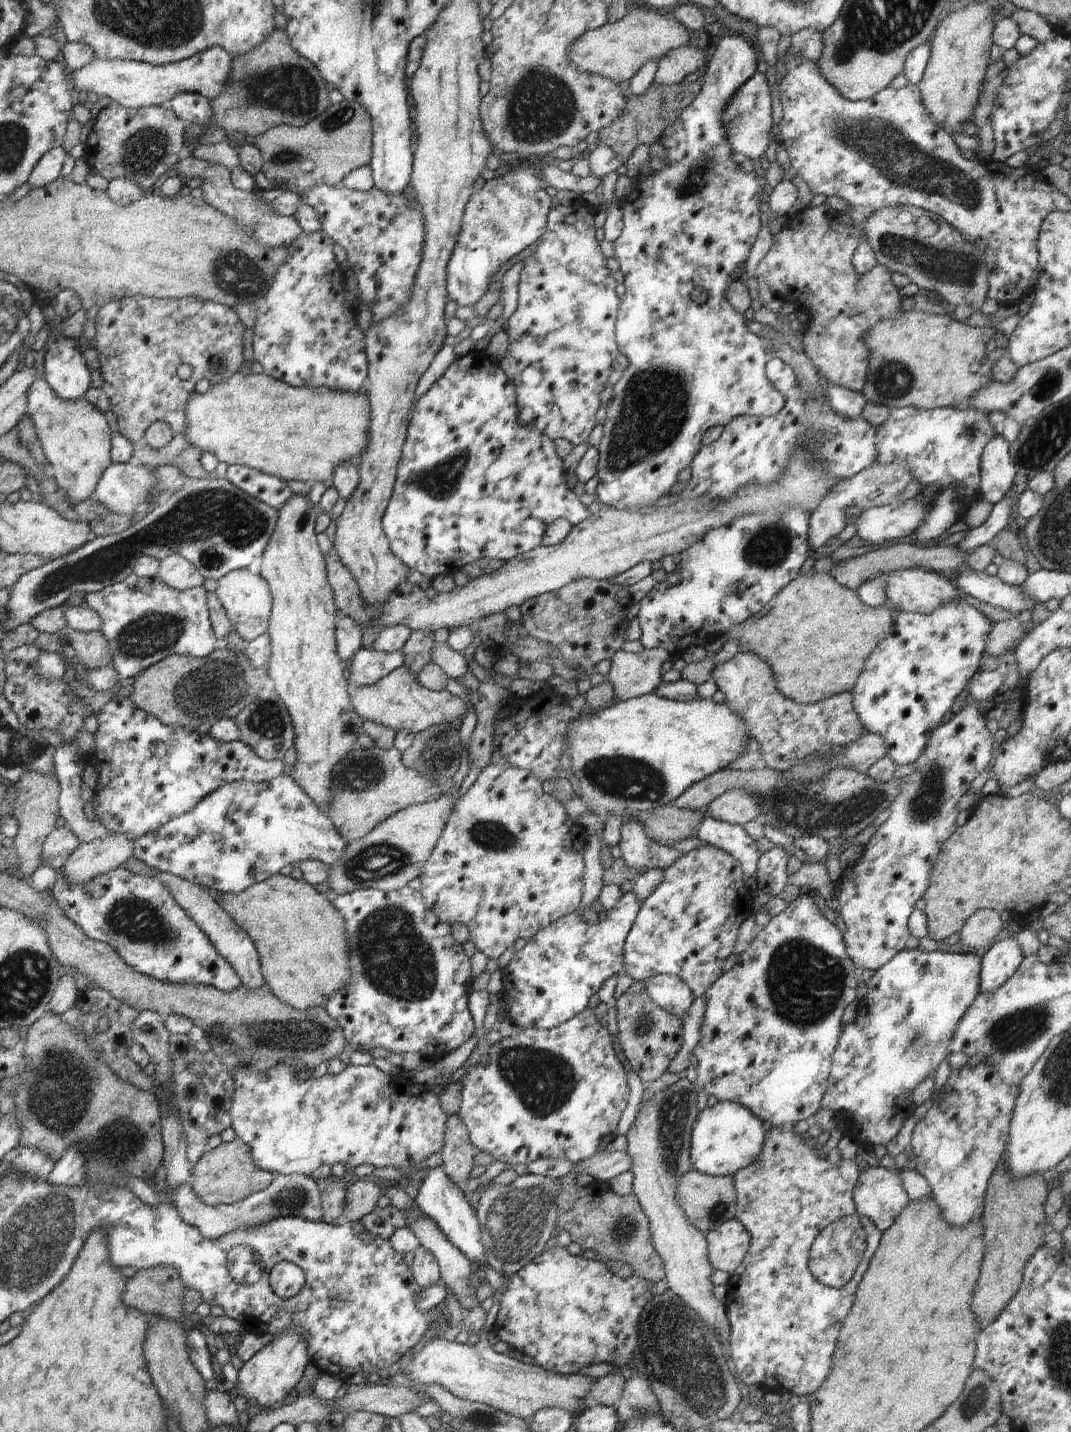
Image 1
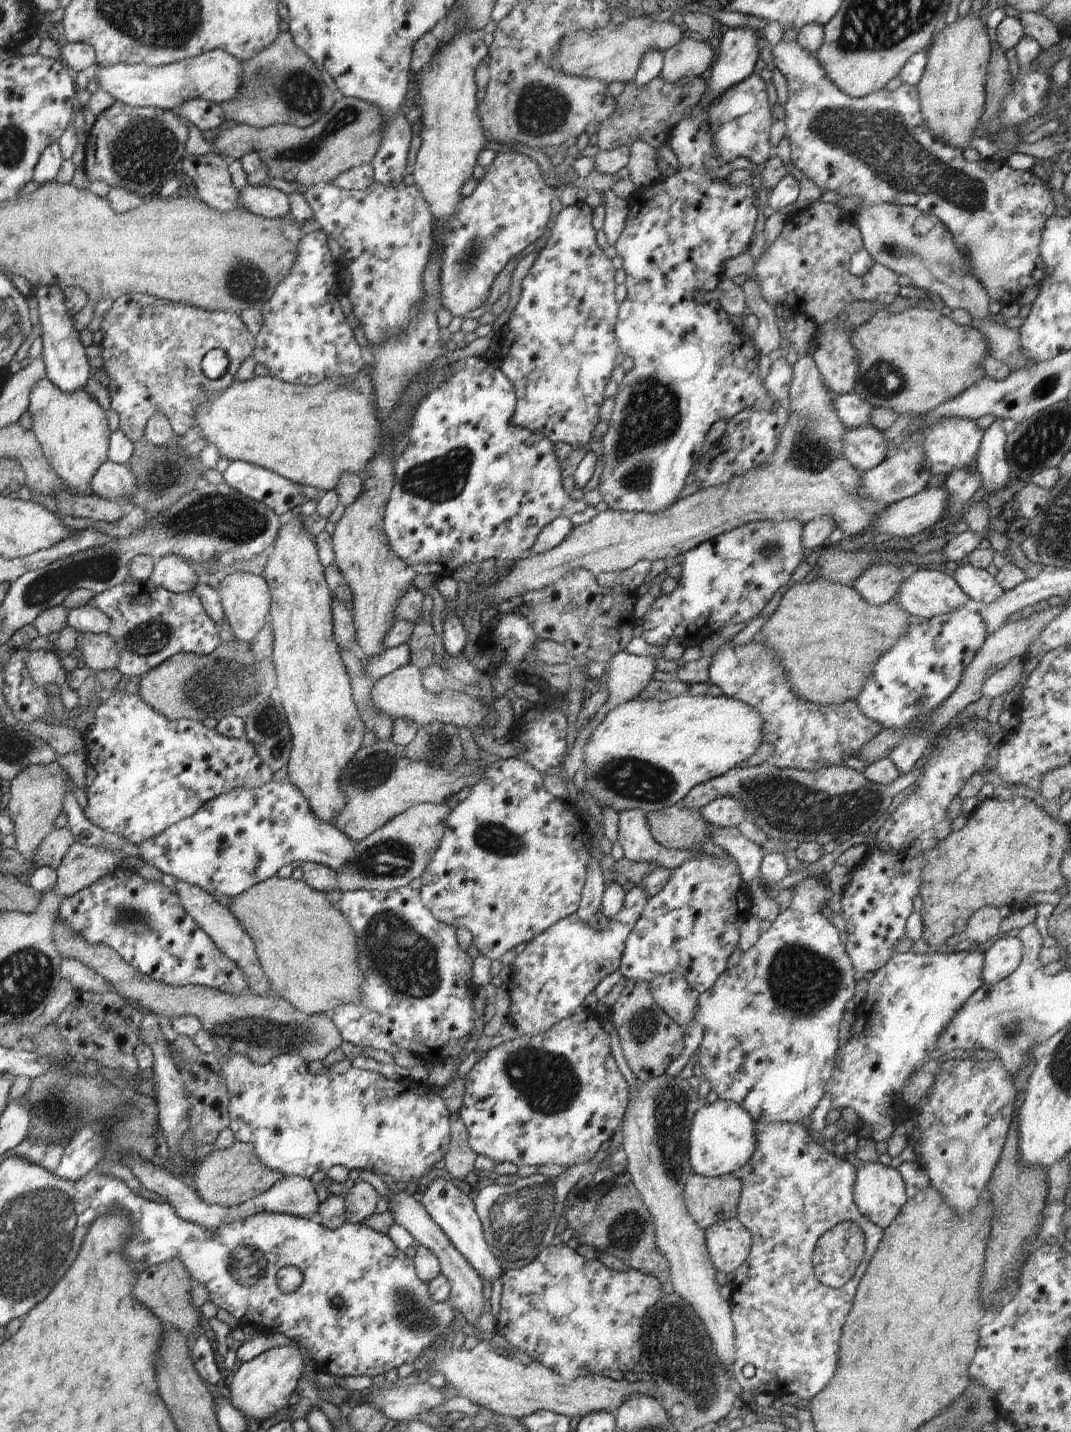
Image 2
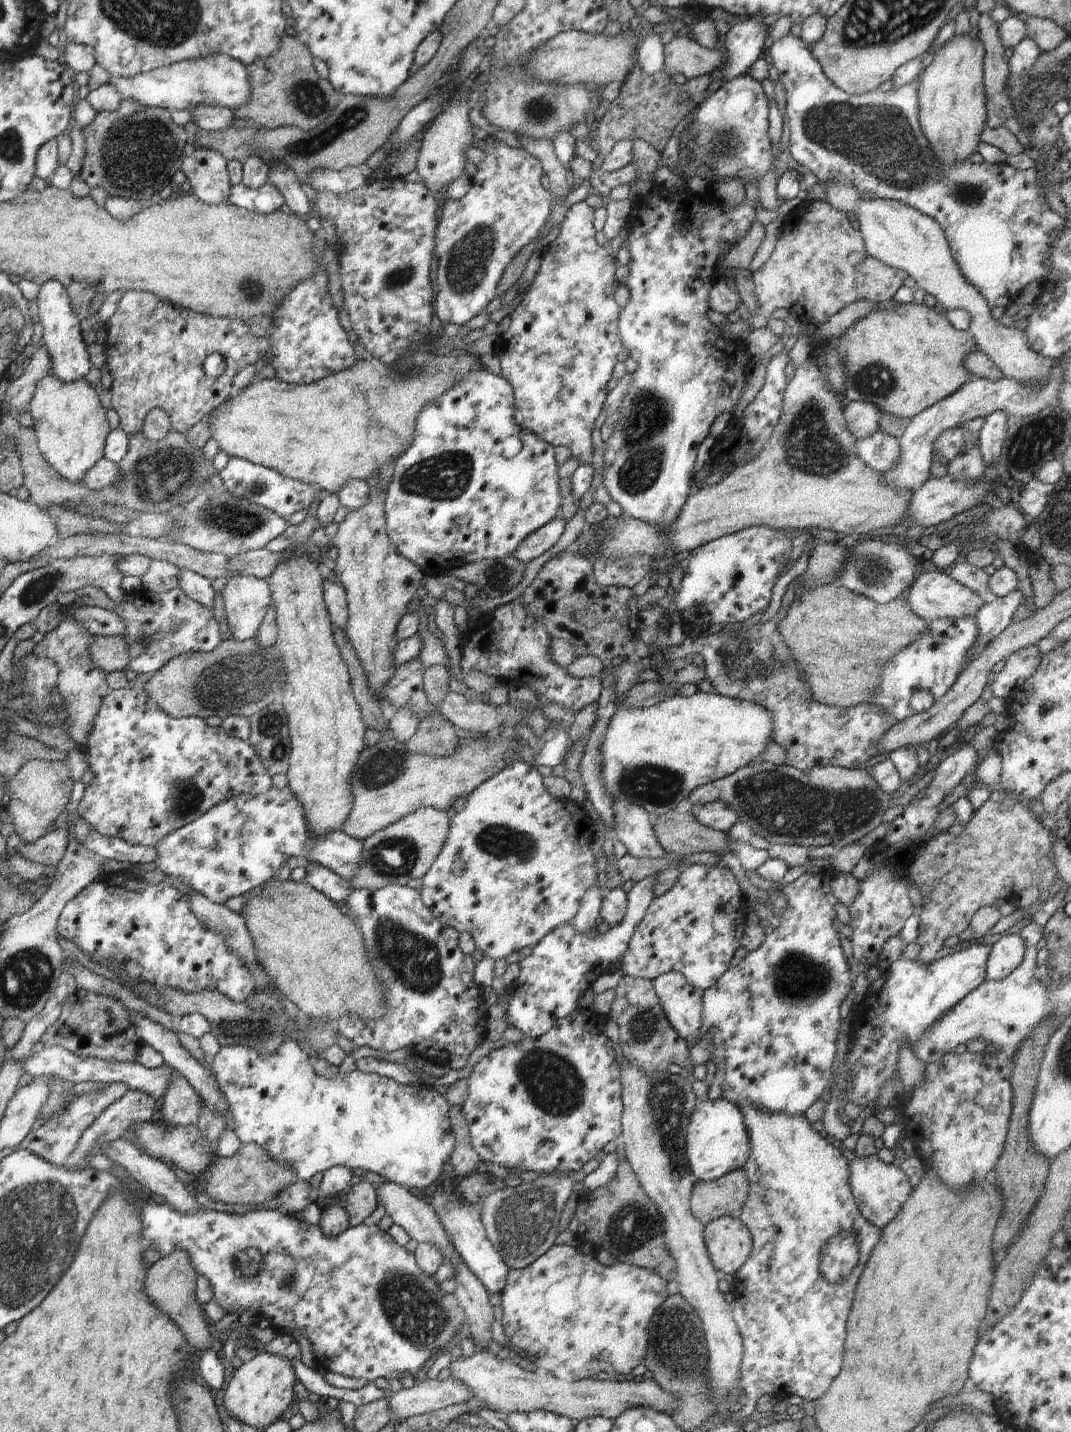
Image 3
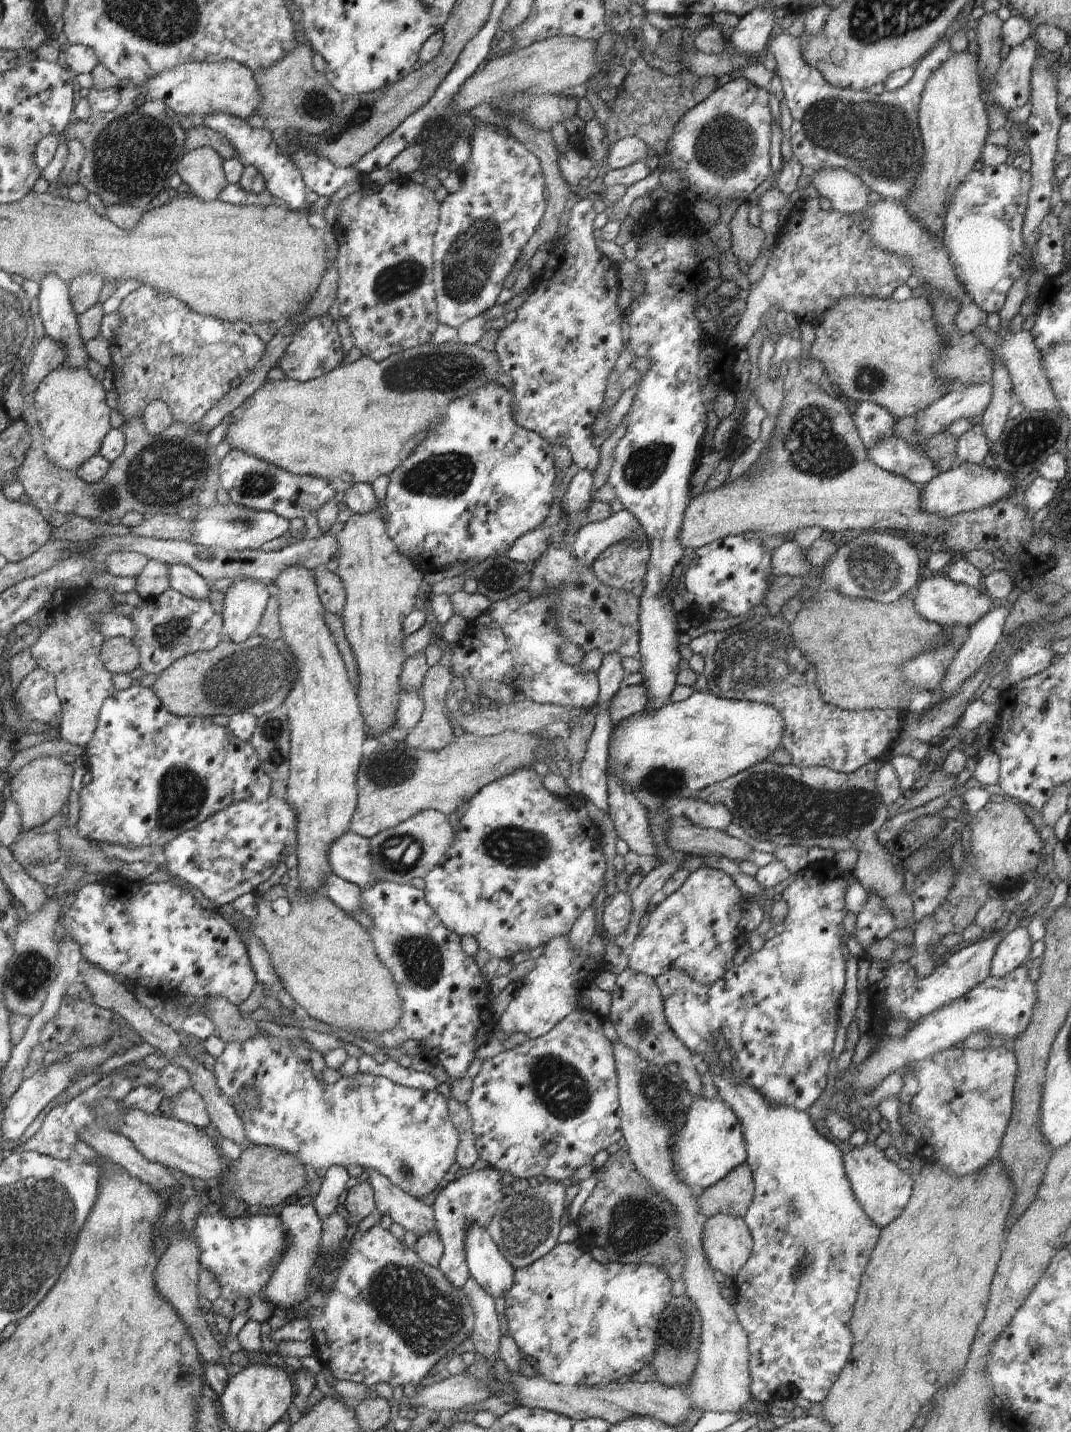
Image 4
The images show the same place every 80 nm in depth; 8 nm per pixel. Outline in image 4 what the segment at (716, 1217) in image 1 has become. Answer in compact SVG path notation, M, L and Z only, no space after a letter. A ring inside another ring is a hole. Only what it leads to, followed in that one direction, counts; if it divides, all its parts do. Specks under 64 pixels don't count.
M744 1162L714 1186L698 1191L699 1208L706 1218L719 1213L744 1217L755 1192L750 1166Z

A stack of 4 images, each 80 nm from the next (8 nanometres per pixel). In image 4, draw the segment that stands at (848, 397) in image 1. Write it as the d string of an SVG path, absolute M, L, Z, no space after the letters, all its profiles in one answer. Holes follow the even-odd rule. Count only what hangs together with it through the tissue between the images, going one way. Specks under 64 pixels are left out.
M871 402L860 403L852 415L856 432L865 448L894 435L896 419L886 409Z

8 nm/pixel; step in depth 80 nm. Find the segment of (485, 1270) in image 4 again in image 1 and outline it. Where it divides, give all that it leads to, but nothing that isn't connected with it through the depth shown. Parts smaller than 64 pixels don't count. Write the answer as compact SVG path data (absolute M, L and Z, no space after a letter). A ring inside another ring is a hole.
M442 1167L430 1169L427 1173L415 1199L416 1204L426 1217L431 1218L438 1228L445 1234L445 1237L460 1251L470 1262L478 1262L481 1268L488 1265L486 1249L481 1241L481 1226L477 1214L469 1203L469 1196L466 1196L462 1188L452 1182Z

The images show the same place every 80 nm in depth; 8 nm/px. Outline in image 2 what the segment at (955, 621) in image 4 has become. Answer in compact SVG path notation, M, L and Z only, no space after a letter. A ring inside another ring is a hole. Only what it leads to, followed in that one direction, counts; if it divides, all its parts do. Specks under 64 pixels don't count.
M917 570L899 584L896 598L902 608L916 617L931 619L966 607L970 597L950 576L938 570Z

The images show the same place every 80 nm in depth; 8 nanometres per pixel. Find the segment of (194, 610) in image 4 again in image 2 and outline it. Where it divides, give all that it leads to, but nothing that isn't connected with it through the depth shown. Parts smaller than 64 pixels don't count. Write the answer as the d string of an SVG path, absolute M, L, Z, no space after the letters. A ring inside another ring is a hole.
M131 578L130 582L125 580L118 586L97 594L90 602L110 617L111 627L107 634L115 640L120 651L117 669L129 678L143 677L147 672L178 653L209 655L222 642L219 635L220 628L204 610L198 595L192 589L183 593L175 593L155 585L150 579L139 581Z

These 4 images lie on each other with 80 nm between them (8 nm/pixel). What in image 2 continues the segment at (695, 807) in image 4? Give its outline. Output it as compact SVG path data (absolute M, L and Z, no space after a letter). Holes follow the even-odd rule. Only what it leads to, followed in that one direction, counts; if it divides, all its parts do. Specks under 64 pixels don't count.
M732 797L714 799L710 804L694 810L699 812L708 824L717 827L736 828L748 816L743 804Z

